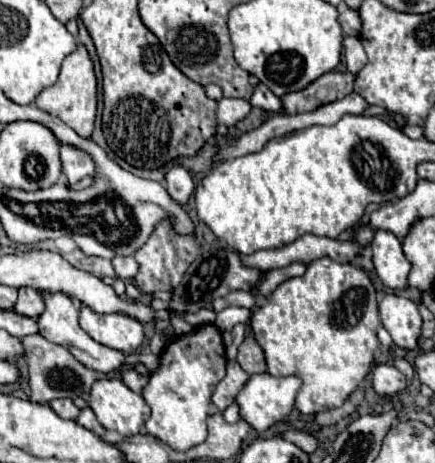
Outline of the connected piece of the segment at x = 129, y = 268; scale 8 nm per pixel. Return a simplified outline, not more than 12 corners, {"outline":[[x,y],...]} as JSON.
{"outline":[[133,257],[111,259],[117,277],[133,279],[139,265]]}

